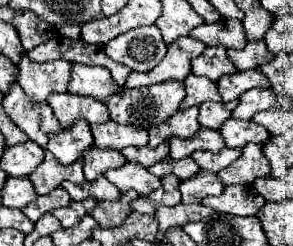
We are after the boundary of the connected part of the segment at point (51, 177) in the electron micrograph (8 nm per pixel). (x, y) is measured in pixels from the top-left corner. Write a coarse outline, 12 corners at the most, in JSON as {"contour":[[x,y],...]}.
{"contour":[[45,152],[29,180],[39,194],[65,180],[85,184],[83,162],[63,166]]}

